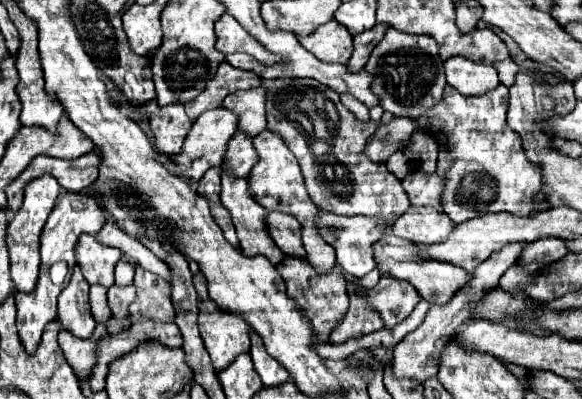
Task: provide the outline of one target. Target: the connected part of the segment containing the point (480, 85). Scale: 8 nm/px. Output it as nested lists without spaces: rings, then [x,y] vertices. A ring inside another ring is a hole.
[[[454,56],[446,60],[444,68],[446,68],[448,84],[454,86],[462,96],[490,92],[500,84],[498,70],[494,66],[478,64],[464,56]]]

